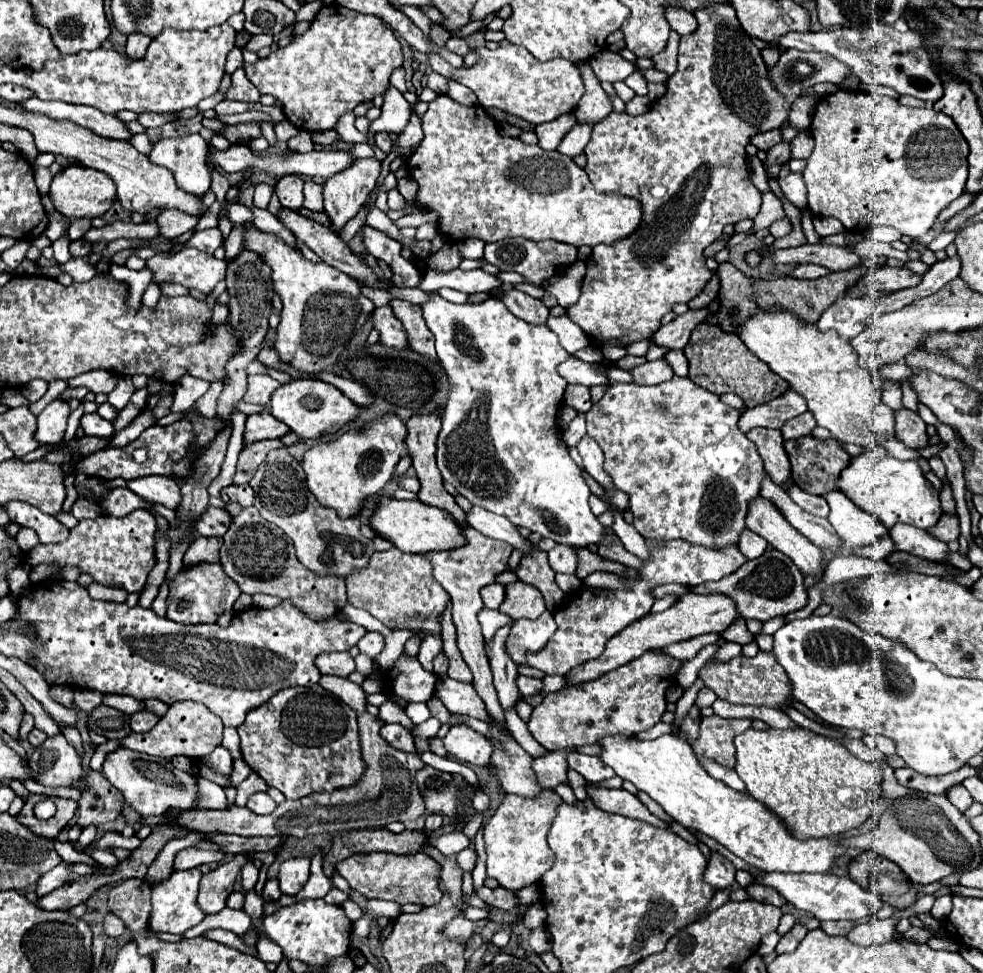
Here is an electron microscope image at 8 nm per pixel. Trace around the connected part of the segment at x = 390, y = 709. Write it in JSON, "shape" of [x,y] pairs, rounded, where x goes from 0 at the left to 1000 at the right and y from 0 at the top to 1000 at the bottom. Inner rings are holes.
{"shape":[[[393,720],[389,727],[387,727],[387,735],[385,735],[389,741],[395,741],[395,743],[406,743],[412,748],[416,749],[421,746],[417,738],[414,736],[405,725]]]}

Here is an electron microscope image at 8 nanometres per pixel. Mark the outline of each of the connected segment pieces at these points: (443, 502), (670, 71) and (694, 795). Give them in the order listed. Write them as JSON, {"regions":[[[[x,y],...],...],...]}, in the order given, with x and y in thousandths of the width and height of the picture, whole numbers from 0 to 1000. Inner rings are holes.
{"regions":[[[[446,424],[442,427],[423,427],[419,429],[415,435],[413,435],[413,441],[415,441],[415,447],[413,447],[413,461],[415,461],[415,468],[419,470],[419,478],[423,482],[423,488],[429,496],[429,503],[425,507],[425,513],[429,513],[433,519],[439,519],[439,521],[448,521],[452,525],[456,525],[464,535],[474,535],[474,527],[464,519],[462,511],[452,503],[452,494],[450,494],[450,488],[444,480],[444,472],[442,472],[442,466],[444,466],[444,449],[448,445],[448,429]]],[[[682,34],[682,40],[680,40],[680,46],[675,48],[675,52],[663,59],[665,71],[678,75],[680,79],[686,77],[688,71],[690,71],[690,69],[688,69],[688,67],[690,67],[690,65],[688,65],[688,59],[690,59],[690,44],[692,44],[690,34]]],[[[688,753],[673,755],[665,762],[651,762],[647,755],[619,755],[608,762],[612,772],[610,782],[627,792],[629,799],[645,805],[651,813],[659,815],[684,842],[698,852],[710,852],[716,858],[728,862],[741,875],[757,883],[761,889],[773,895],[804,895],[804,897],[840,897],[848,891],[848,883],[861,875],[852,864],[857,860],[875,858],[875,852],[867,852],[846,862],[808,862],[796,844],[761,815],[747,815],[739,811],[734,803],[726,803],[712,790],[702,766]]]]}

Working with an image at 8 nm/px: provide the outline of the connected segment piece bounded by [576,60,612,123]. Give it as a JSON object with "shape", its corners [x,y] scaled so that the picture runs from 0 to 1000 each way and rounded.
{"shape":[[[598,62],[588,65],[588,71],[590,71],[592,79],[594,79],[596,96],[588,104],[586,120],[588,120],[588,124],[608,126],[608,124],[612,124],[612,120],[616,120],[623,114],[623,104],[621,104],[619,96],[610,89],[610,83],[602,75]]]}

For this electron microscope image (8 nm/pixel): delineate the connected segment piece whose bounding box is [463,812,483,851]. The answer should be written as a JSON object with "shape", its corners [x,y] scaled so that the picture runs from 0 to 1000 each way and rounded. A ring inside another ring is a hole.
{"shape":[[[483,835],[474,846],[471,851],[471,855],[478,861],[478,872],[483,875],[483,859],[486,852],[489,850],[491,844],[491,837],[489,835]]]}

